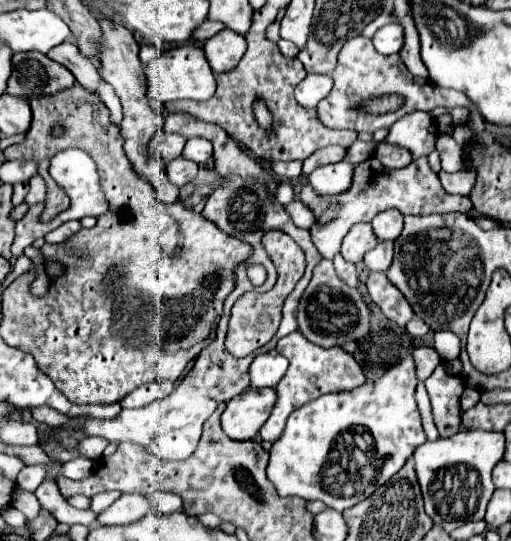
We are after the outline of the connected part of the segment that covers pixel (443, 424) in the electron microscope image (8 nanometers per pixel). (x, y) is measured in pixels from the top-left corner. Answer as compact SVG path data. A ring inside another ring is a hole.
M439 363L433 375L427 379L427 393L431 399L433 421L441 437L451 437L461 429L461 393L463 383L455 375L447 373L447 365Z

